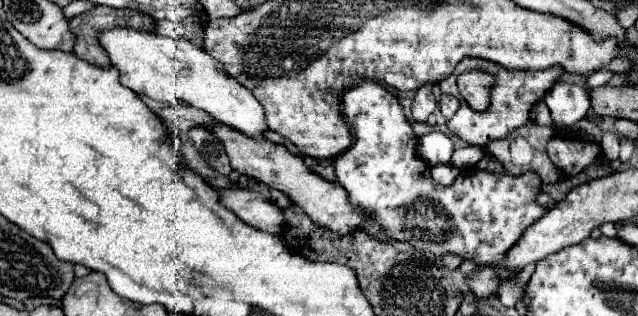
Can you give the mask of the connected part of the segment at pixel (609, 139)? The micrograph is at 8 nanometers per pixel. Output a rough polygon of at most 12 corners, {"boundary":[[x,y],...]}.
{"boundary":[[604,133],[600,143],[604,155],[612,161],[620,153],[620,137]]}

